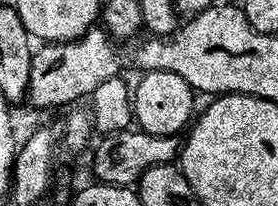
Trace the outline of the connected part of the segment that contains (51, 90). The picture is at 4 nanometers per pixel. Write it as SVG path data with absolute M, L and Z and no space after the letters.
M93 28L87 30L87 32L85 32L81 38L76 38L73 42L49 42L47 44L41 45L41 50L39 47L39 49L37 49L32 56L32 67L30 68L30 84L28 85L27 101L29 103L33 102L33 104L36 105L37 108L40 110L48 110L51 108L51 106L69 105L68 107L71 107L73 104L76 104L71 104L71 102L76 102L79 100L79 98L87 99L94 92L94 88L98 88L98 84L103 84L105 80L110 80L111 78L117 77L117 75L121 73L120 69L122 69L124 66L124 54L115 45L119 46L114 41L112 35L109 34L108 31L103 28Z

